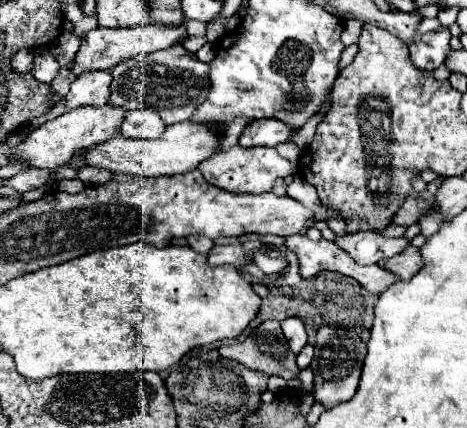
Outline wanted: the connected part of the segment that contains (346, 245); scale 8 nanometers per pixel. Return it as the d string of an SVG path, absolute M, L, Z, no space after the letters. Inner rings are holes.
M360 231L338 237L338 247L348 253L358 265L374 265L380 259L394 257L410 245L408 239L386 239L376 231Z

